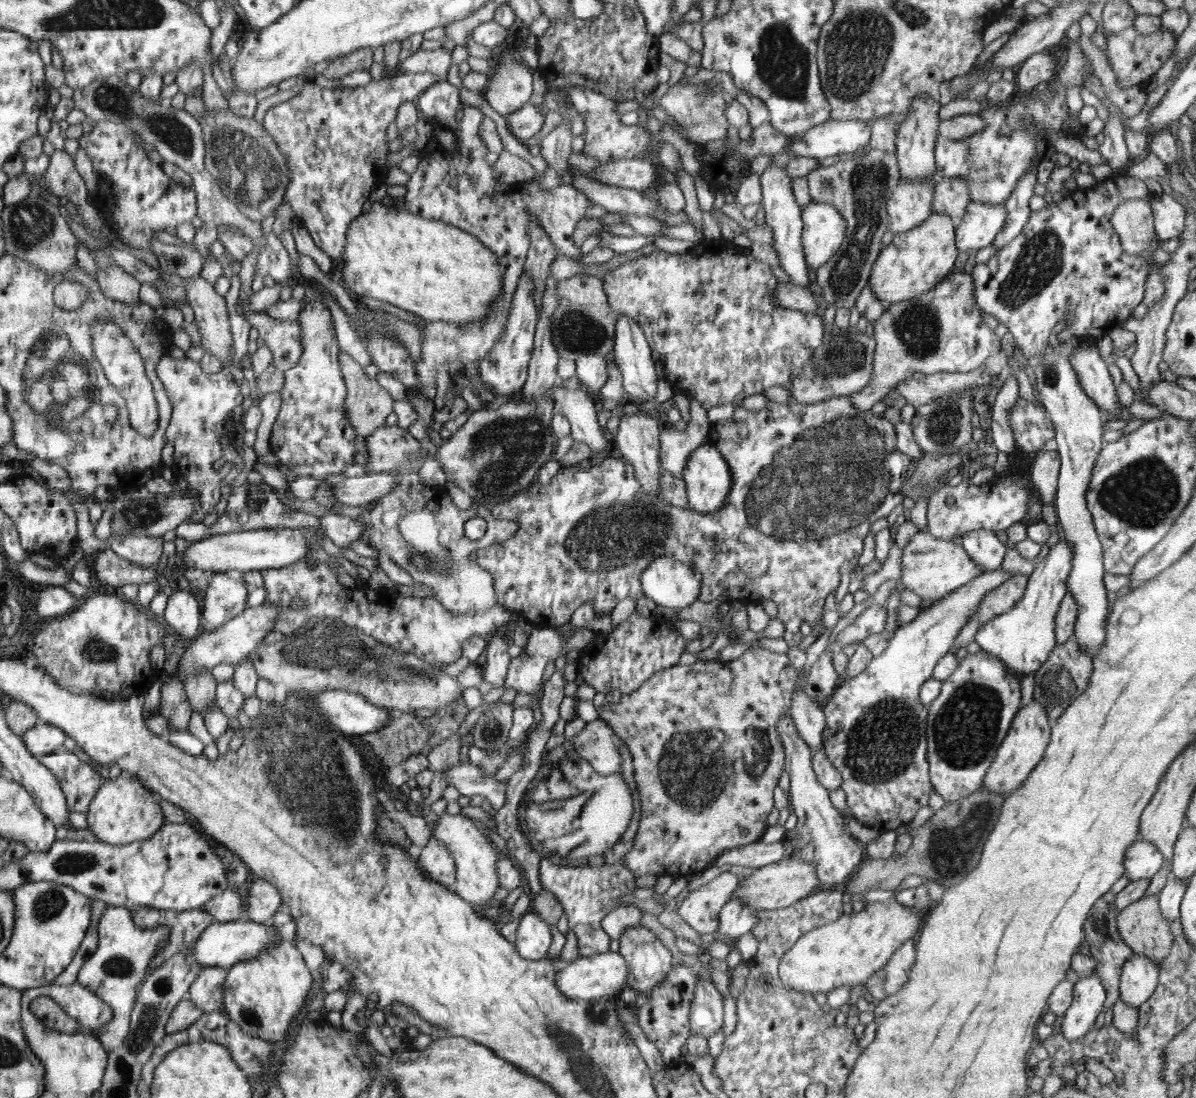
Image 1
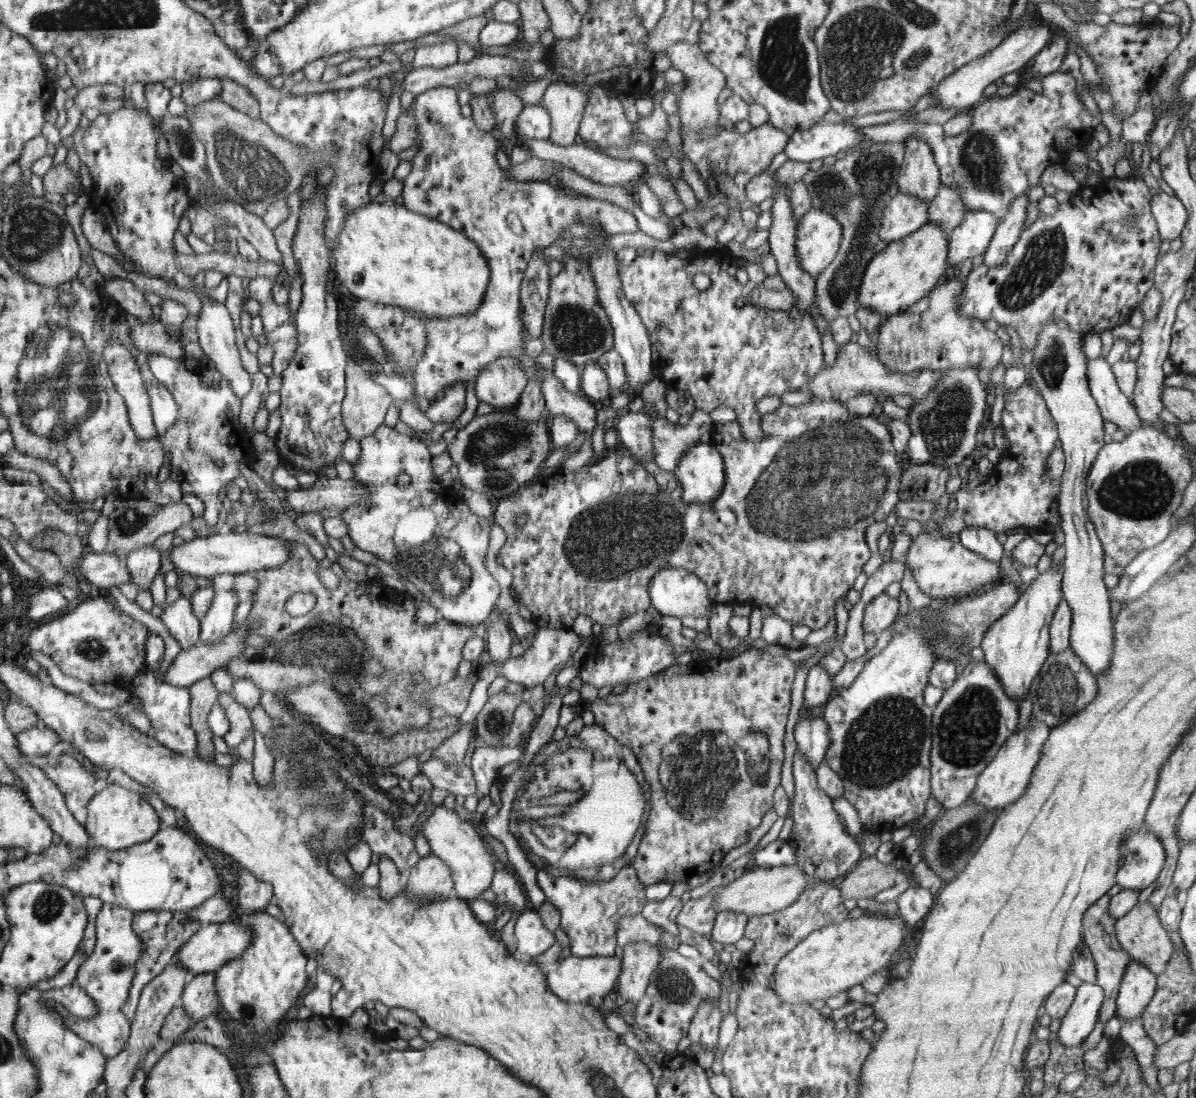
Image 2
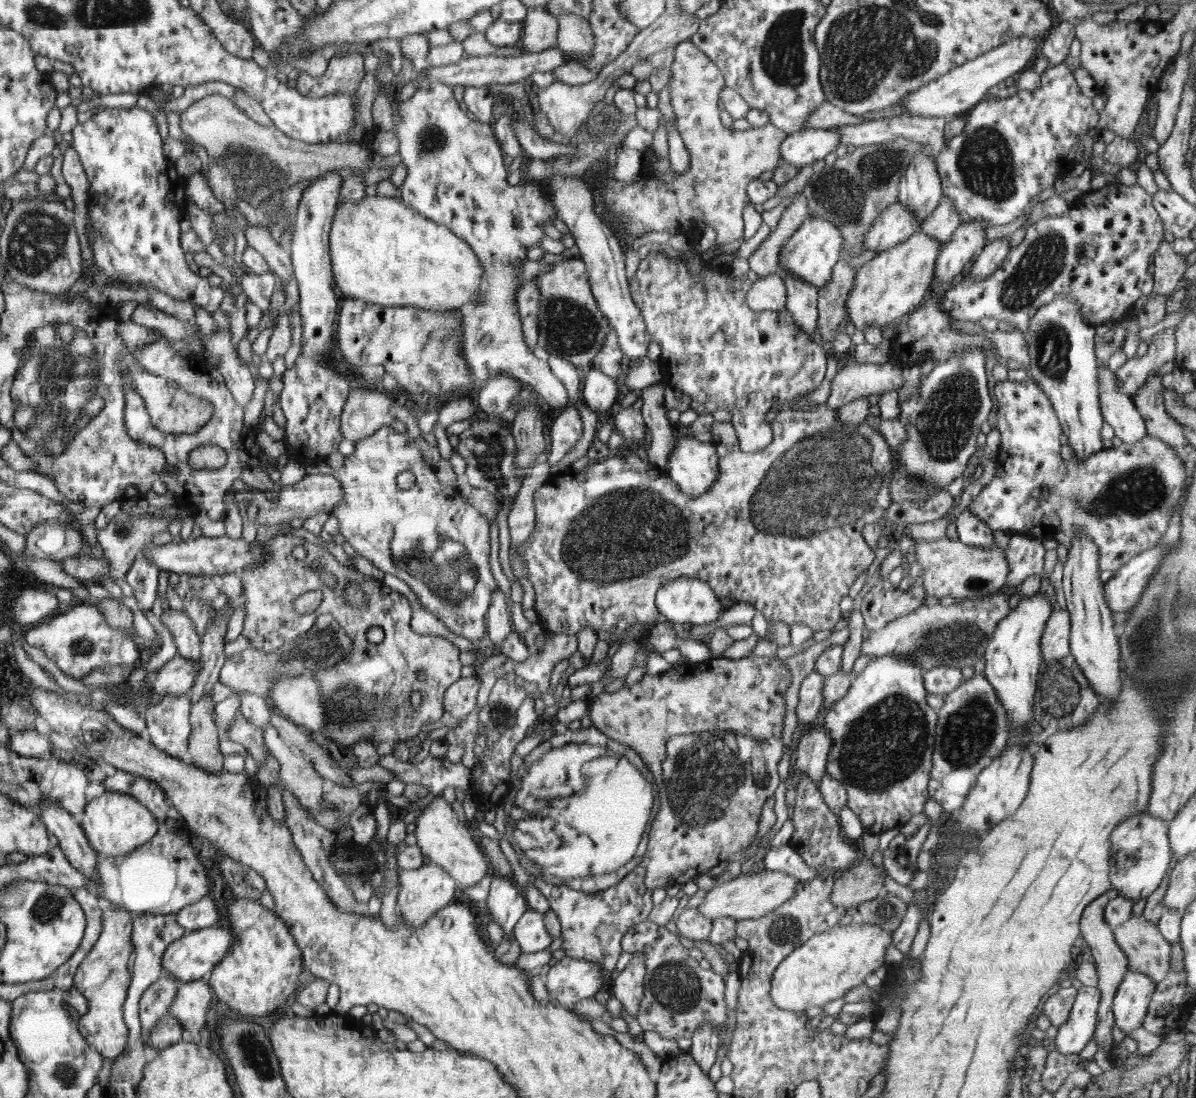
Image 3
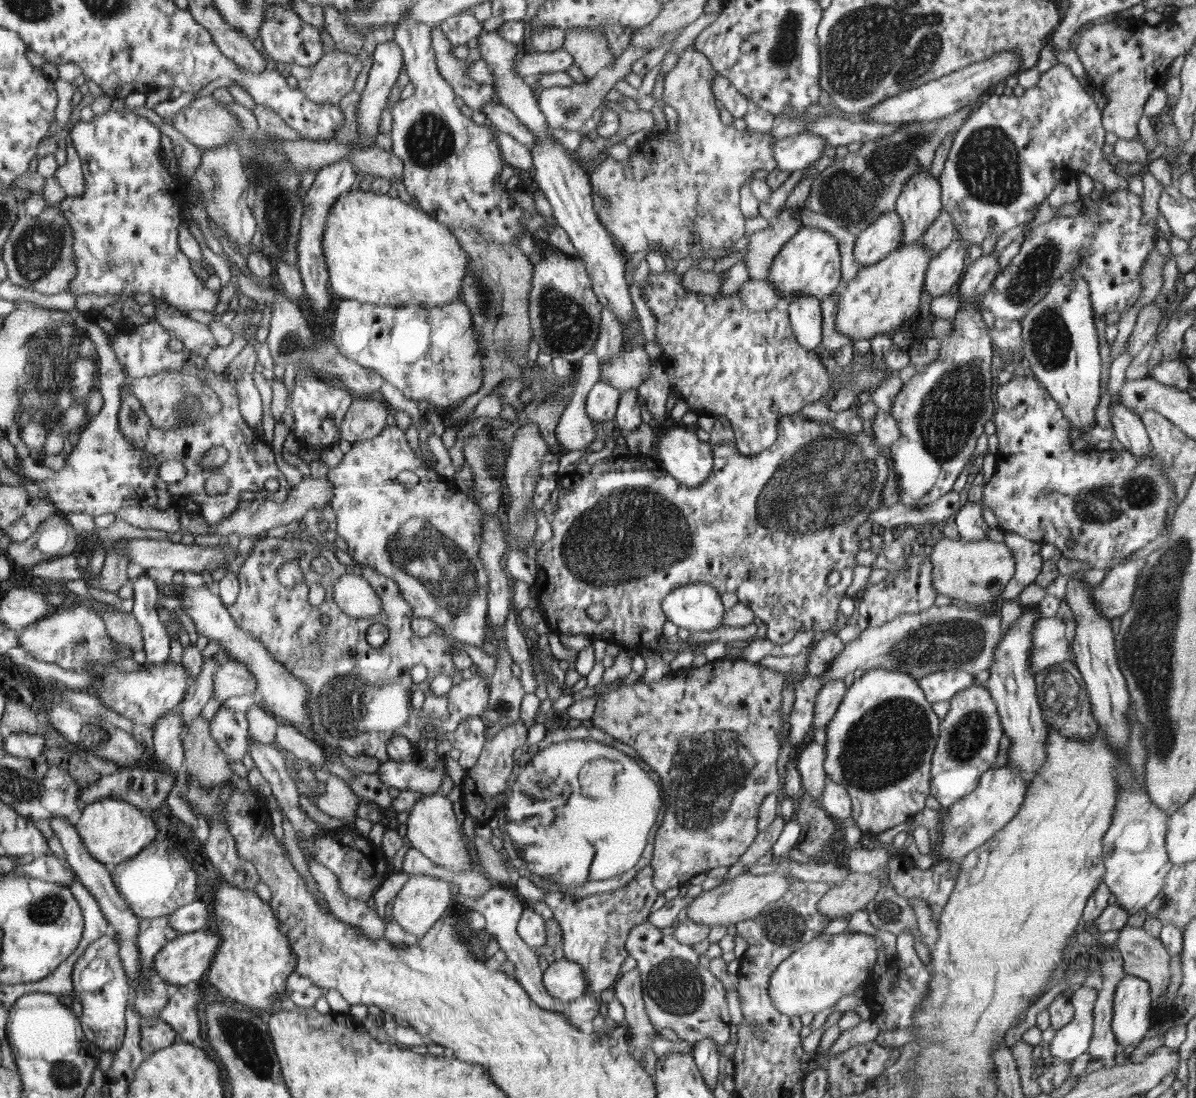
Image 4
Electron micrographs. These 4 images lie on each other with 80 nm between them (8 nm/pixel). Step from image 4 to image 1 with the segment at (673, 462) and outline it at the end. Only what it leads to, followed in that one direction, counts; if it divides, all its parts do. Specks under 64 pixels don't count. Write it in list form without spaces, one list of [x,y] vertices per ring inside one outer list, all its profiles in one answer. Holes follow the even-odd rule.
[[[706,442],[703,446],[696,448],[696,451],[688,457],[682,475],[691,508],[698,512],[714,514],[725,506],[726,499],[729,498],[732,490],[733,475],[724,454],[716,447]]]

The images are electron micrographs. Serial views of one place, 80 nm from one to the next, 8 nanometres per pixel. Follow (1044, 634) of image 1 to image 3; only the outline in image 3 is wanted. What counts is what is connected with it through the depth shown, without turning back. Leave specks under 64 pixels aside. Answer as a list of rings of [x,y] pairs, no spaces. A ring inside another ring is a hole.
[[[1042,594],[1024,597],[1014,610],[998,622],[983,652],[985,675],[994,687],[999,703],[1007,710],[1012,727],[1035,721],[1034,695],[1040,666],[1043,665],[1041,638],[1053,611],[1053,604]]]

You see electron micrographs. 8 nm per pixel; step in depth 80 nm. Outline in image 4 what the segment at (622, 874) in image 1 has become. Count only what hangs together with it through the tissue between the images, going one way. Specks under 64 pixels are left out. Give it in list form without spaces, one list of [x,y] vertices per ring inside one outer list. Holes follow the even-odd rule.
[[[646,866],[634,880],[615,891],[575,899],[568,893],[544,889],[545,903],[558,921],[564,943],[564,958],[581,964],[586,972],[588,998],[610,988],[620,979],[620,966],[629,955],[626,951],[628,932],[637,924],[649,920],[650,908],[660,891],[653,885],[654,870]]]

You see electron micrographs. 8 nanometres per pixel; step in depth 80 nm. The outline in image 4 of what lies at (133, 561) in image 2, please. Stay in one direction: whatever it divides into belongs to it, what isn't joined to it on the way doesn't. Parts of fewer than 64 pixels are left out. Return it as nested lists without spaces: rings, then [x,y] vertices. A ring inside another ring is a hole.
[[[140,573],[137,581],[133,583],[134,607],[133,615],[141,626],[144,646],[148,664],[159,665],[168,660],[170,654],[171,638],[160,622],[157,613],[156,597],[159,590],[156,587],[156,580],[148,573]]]

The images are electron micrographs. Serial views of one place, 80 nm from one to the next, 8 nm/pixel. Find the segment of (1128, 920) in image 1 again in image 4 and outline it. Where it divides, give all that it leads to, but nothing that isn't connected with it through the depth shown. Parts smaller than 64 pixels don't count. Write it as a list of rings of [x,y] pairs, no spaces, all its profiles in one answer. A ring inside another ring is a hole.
[[[1125,925],[1115,945],[1121,952],[1125,974],[1140,977],[1150,985],[1154,1006],[1159,996],[1167,990],[1173,956],[1159,938],[1148,934],[1143,927]]]

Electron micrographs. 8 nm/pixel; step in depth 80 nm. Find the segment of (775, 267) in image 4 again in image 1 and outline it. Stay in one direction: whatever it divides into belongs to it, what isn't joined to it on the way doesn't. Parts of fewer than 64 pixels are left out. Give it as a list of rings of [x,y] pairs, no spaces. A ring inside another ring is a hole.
[[[811,200],[802,210],[801,243],[805,261],[817,269],[826,264],[843,243],[847,222],[838,208]]]

